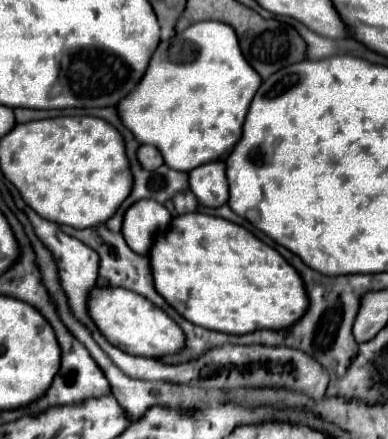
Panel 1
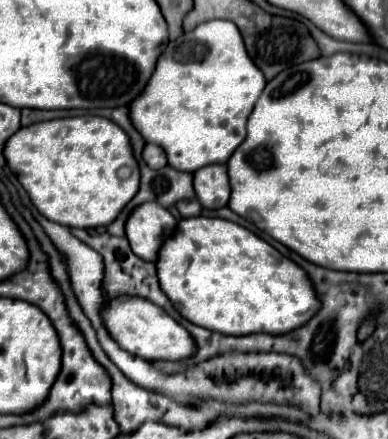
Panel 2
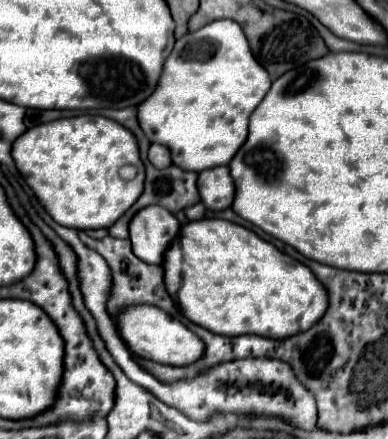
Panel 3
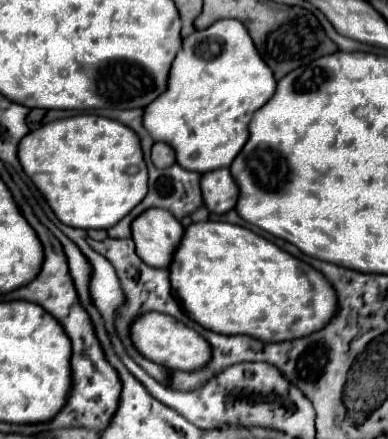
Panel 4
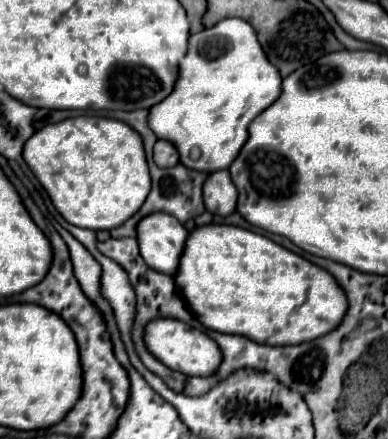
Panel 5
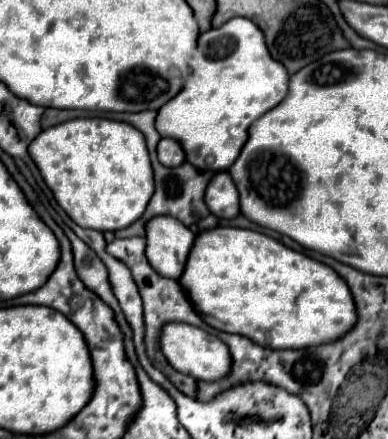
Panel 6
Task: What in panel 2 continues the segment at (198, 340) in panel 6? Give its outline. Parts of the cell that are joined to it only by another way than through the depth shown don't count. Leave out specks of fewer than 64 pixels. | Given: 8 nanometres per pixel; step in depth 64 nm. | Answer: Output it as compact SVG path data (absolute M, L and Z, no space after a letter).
M114 300L102 308L102 316L112 338L128 352L154 362L154 360L184 360L196 352L196 344L188 330L168 316L160 306L148 300Z

